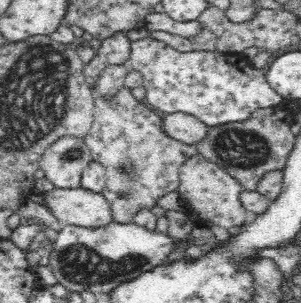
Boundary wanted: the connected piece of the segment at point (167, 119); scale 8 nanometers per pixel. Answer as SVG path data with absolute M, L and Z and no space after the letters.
M176 112L162 115L166 133L182 143L200 143L208 133L209 127L192 114Z

